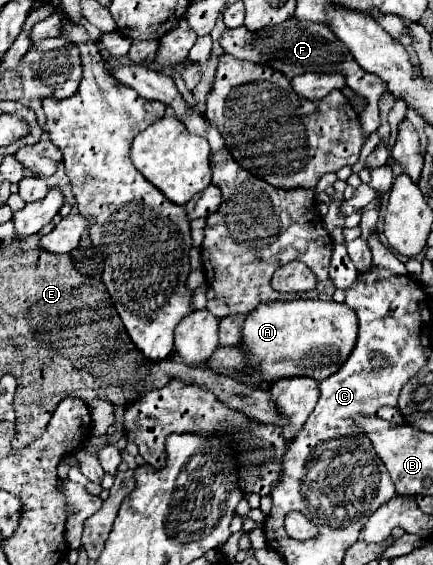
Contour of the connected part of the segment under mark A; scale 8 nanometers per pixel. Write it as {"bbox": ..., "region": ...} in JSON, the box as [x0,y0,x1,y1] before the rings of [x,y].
{"bbox":[241,300,355,382],"region":[[[275,300],[259,304],[243,322],[241,348],[245,356],[245,374],[257,374],[275,382],[283,376],[309,376],[323,380],[339,370],[355,344],[355,312],[347,304],[323,300]]]}

